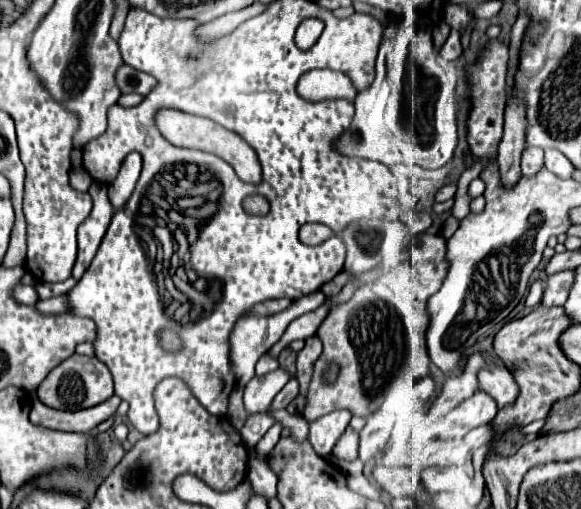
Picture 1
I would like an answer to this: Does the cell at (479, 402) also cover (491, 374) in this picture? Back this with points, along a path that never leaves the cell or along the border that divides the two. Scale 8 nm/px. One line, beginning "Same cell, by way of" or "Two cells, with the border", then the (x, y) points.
Two cells, with the border (478, 387), (482, 388), (483, 390), (486, 390), (486, 393), (489, 393), (497, 401), (499, 408)

